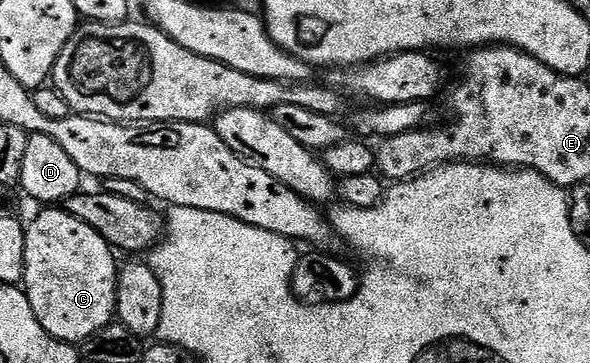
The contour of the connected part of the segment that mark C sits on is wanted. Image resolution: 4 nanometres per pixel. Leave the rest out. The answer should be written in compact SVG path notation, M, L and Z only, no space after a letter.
M48 206L33 218L27 221L24 233L26 234L26 270L24 271L23 290L30 298L30 306L34 306L34 314L38 314L38 322L42 322L45 330L52 335L55 340L65 340L70 345L76 346L81 342L89 340L98 330L102 330L107 324L113 323L116 316L116 277L118 275L118 259L117 253L102 238L102 234L98 234L98 230L94 230L90 226L86 226L86 222L78 222L78 218L74 218L67 210L61 210L56 206Z

